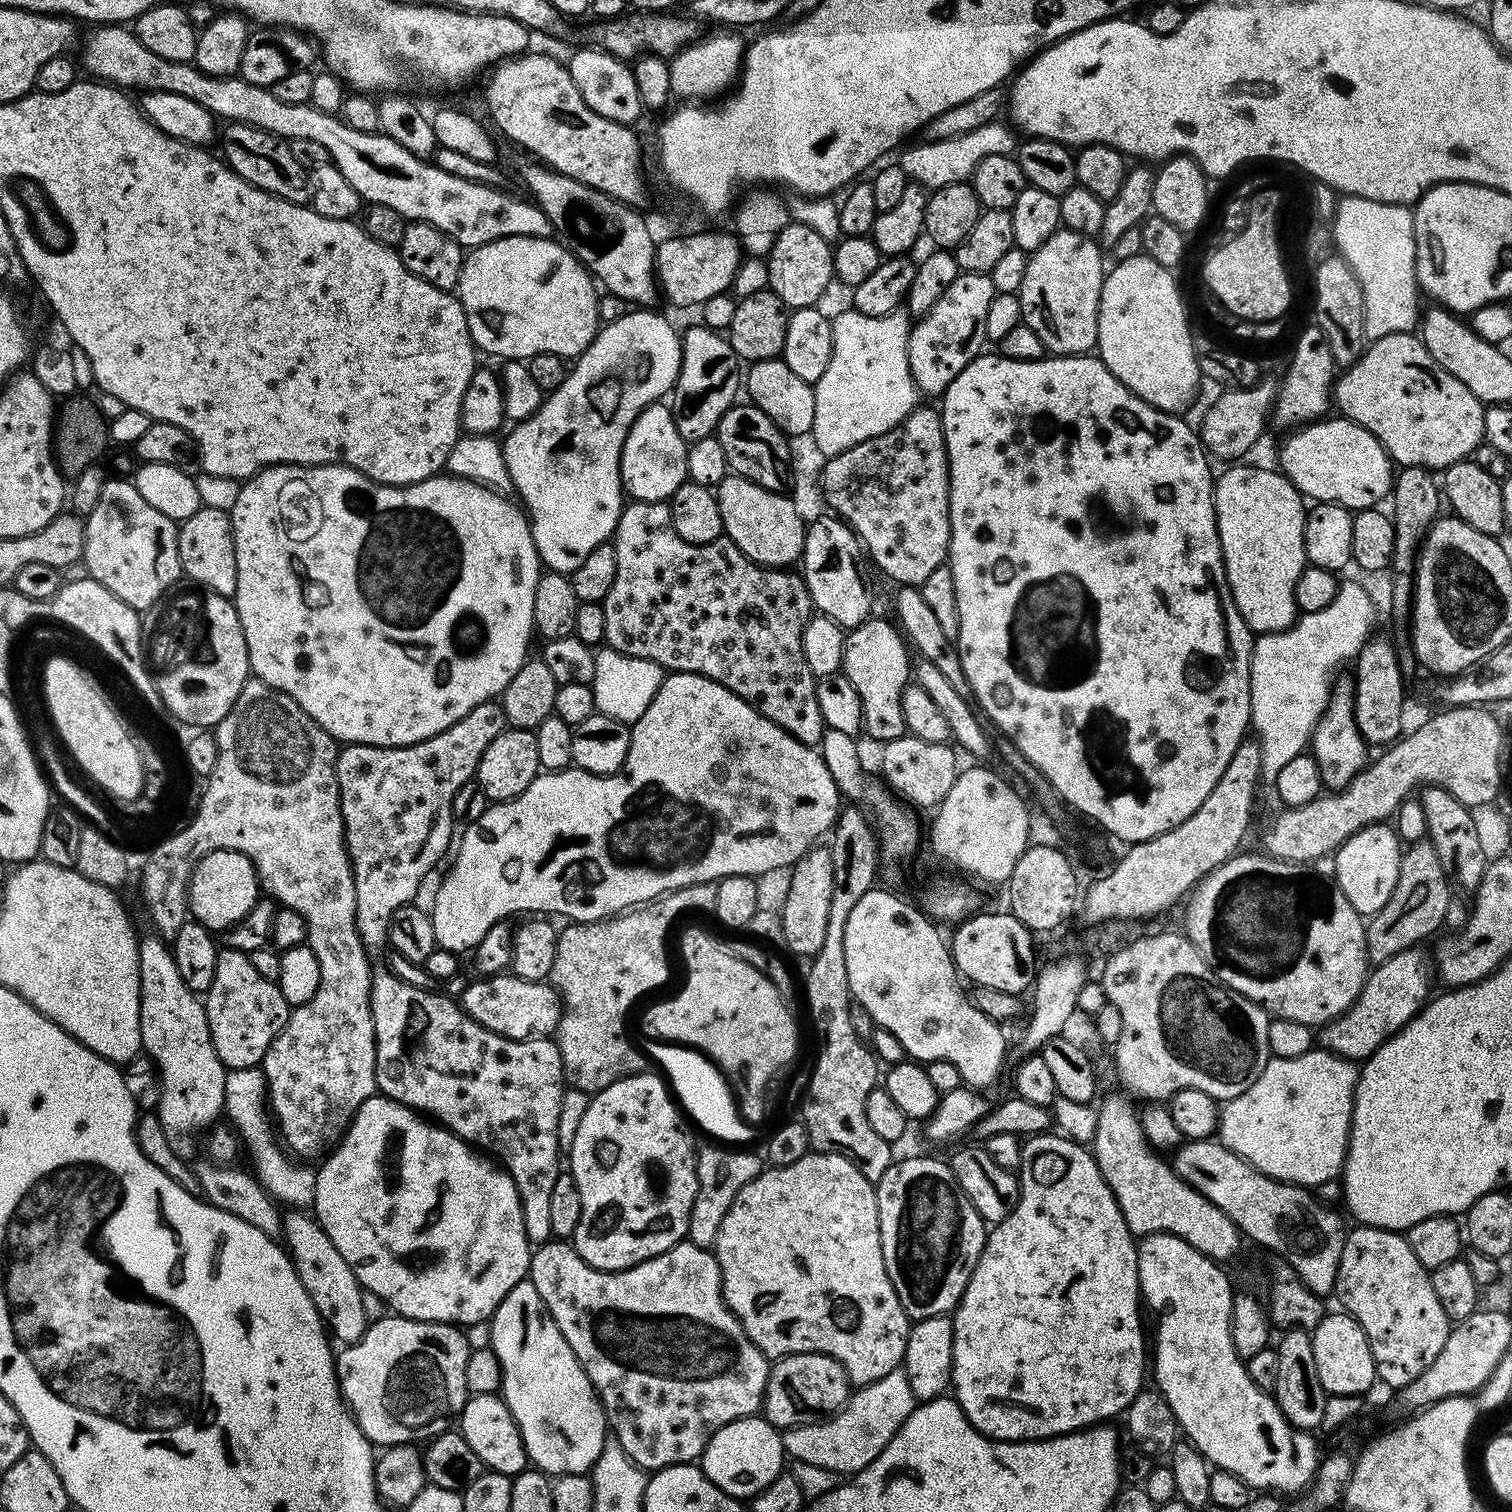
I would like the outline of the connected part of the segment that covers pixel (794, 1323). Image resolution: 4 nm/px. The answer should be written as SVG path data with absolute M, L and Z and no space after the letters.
M812 1150L790 1166L761 1171L759 1176L742 1186L738 1198L734 1198L734 1206L730 1206L726 1218L722 1218L714 1251L720 1267L726 1306L736 1315L738 1322L742 1322L746 1334L754 1342L754 1346L762 1350L764 1356L779 1358L799 1352L817 1352L833 1356L848 1372L849 1381L856 1386L878 1382L878 1378L886 1378L886 1374L897 1371L903 1365L910 1318L905 1314L902 1302L898 1302L898 1294L894 1294L894 1286L886 1274L878 1226L876 1190L873 1181L867 1180L844 1156Z

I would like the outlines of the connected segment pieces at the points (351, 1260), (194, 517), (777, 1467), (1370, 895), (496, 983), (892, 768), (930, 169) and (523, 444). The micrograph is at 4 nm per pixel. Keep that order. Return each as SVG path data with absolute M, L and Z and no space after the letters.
M377 1094L362 1102L358 1114L352 1120L352 1125L344 1134L344 1139L319 1165L321 1168L316 1172L314 1219L322 1226L330 1242L334 1242L338 1254L346 1258L346 1266L354 1270L361 1288L382 1298L395 1315L405 1316L411 1320L437 1320L439 1324L457 1326L477 1324L491 1318L496 1313L496 1307L500 1305L502 1298L506 1298L506 1294L510 1294L510 1290L514 1290L514 1286L518 1286L518 1282L529 1275L533 1249L526 1238L526 1226L522 1222L522 1206L518 1198L518 1190L503 1167L497 1166L491 1159L483 1160L479 1155L483 1156L439 1123L425 1118L405 1104L394 1102L388 1096Z
M202 506L194 514L190 514L190 518L179 521L176 537L181 573L191 583L201 584L214 594L235 597L238 586L238 554L234 546L231 515Z
M759 1415L743 1416L719 1428L704 1447L702 1469L728 1495L739 1498L757 1496L774 1478L785 1471L786 1453L781 1433Z
M1388 822L1367 824L1336 849L1334 882L1362 918L1371 918L1386 906L1386 902L1390 902L1390 894L1394 894L1394 886L1398 886L1401 855L1402 841L1396 828Z
M515 974L476 978L468 982L458 1003L470 1019L511 1040L543 1040L551 1037L560 1020L562 997L551 983L527 980Z
M905 734L897 740L887 741L881 748L884 748L880 752L880 768L885 776L883 779L897 797L905 796L910 803L932 810L942 803L946 794L950 794L950 786L954 786L958 771L958 752L951 743L926 742L917 736Z
M993 122L979 126L970 133L946 138L944 141L925 139L921 142L922 144L916 144L913 148L908 149L905 147L899 153L899 156L901 155L898 156L900 169L908 175L911 183L921 184L925 190L935 190L942 186L971 181L972 171L976 169L978 162L982 162L982 158L986 158L990 154L1007 156L1017 147L1017 133L1011 127L1008 128L1003 128L1000 122Z
M628 310L617 321L604 324L597 331L595 338L592 339L592 345L585 352L581 352L575 363L571 365L566 382L562 382L562 386L558 386L558 390L547 393L543 402L540 403L539 410L530 418L519 421L513 427L516 429L508 437L503 437L502 447L504 449L506 470L512 479L514 492L520 495L518 497L519 503L531 523L534 546L540 555L540 563L545 569L571 574L574 570L578 570L578 566L582 566L582 562L586 562L590 550L594 550L598 545L605 543L615 533L616 523L620 517L622 507L622 499L620 500L620 496L622 497L620 455L622 454L622 446L626 442L626 434L630 430L632 423L638 418L638 414L642 414L642 410L646 406L663 401L671 393L678 378L680 359L682 358L682 350L680 349L681 333L678 328L676 332L675 326L670 321L663 320L658 313L652 311L656 310Z

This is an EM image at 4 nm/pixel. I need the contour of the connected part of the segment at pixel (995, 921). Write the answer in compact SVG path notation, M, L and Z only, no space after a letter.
M977 911L966 920L961 920L955 925L956 933L950 936L950 951L952 960L956 963L956 971L965 981L972 980L973 985L990 987L993 990L1002 990L1013 994L1027 993L1031 989L1038 971L1036 964L1036 944L1034 933L1018 918L1012 916L1011 911L984 912Z

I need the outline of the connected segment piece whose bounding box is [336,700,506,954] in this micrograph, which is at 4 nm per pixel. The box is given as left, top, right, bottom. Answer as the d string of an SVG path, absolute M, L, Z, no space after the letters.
M487 700L482 702L482 706L474 706L466 718L442 730L442 734L405 748L344 744L339 749L336 777L342 806L344 844L348 848L354 874L358 938L369 954L383 953L389 947L389 932L395 912L416 900L414 898L420 892L420 883L427 878L428 871L447 854L454 829L454 794L458 794L466 782L474 779L478 762L482 762L482 754L486 754L486 746L490 746L490 742L494 742L505 727L503 703Z

